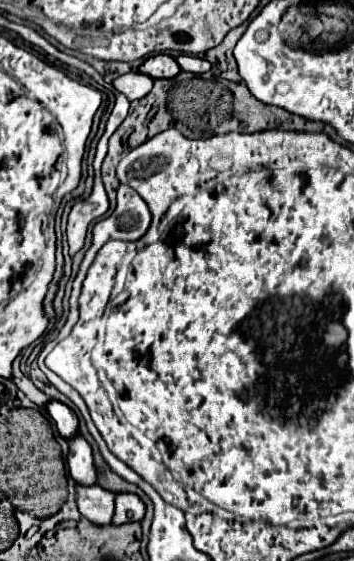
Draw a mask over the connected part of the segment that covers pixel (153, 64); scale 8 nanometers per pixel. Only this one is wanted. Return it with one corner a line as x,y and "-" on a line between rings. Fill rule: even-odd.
150,56
140,66
140,72
148,74
150,78
174,78
180,72
180,66
172,56

